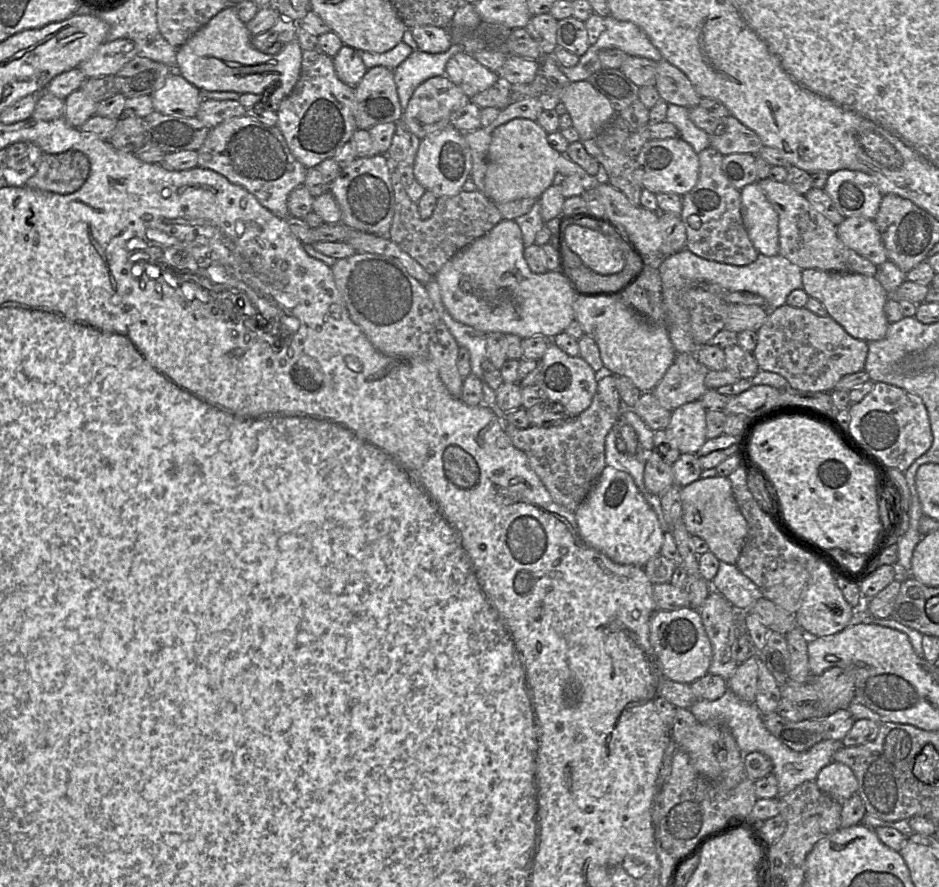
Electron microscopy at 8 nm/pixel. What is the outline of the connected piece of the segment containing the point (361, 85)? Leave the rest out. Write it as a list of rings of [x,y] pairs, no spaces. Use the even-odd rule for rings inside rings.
[[[384,66],[370,68],[354,88],[354,118],[357,129],[397,123],[402,109],[393,71]]]

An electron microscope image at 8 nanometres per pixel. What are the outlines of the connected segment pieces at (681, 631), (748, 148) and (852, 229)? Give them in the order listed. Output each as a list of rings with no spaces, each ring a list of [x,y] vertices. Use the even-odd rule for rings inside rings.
[[[698,609],[657,610],[650,619],[649,638],[663,678],[691,684],[709,673],[712,645]]]
[[[733,115],[725,119],[725,132],[721,135],[710,136],[710,143],[723,156],[732,153],[750,153],[756,155],[763,143],[759,136]]]
[[[849,217],[838,225],[838,237],[849,249],[876,266],[888,260],[881,233],[875,223],[863,217]]]

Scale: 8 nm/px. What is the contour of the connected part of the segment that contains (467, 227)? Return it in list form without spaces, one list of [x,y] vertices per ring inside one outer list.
[[[394,166],[391,170],[390,179],[394,192],[395,206],[388,238],[411,258],[417,261],[426,272],[433,276],[433,278],[442,266],[457,252],[471,244],[476,239],[484,236],[503,219],[496,204],[479,191],[461,191],[455,196],[439,197],[437,198],[436,206],[432,215],[428,219],[422,219],[417,204],[407,195],[400,174],[394,169]]]

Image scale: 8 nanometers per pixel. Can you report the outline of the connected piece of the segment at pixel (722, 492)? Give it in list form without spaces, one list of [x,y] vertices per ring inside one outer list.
[[[728,477],[698,479],[681,488],[682,522],[689,534],[704,539],[709,550],[726,563],[736,564],[747,536],[747,522],[733,495]]]

